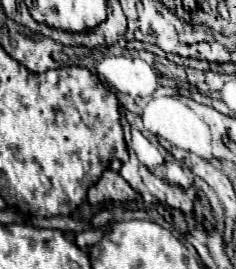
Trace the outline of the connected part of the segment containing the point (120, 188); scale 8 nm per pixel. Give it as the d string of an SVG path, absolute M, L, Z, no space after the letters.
M106 169L100 177L100 181L88 191L88 201L90 205L98 205L102 201L120 201L120 203L126 203L126 201L134 201L136 199L136 193L134 189L120 177L120 173L112 171L112 169Z

